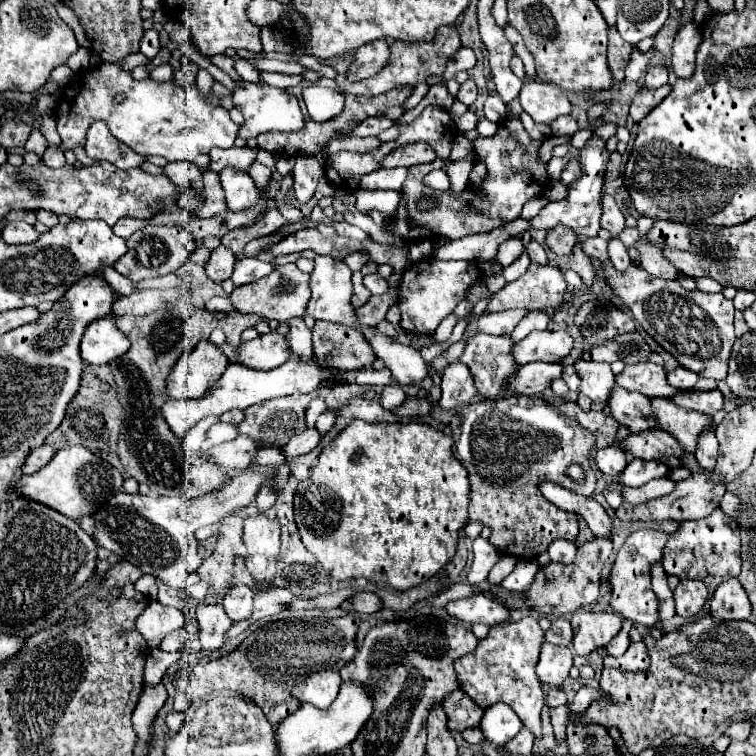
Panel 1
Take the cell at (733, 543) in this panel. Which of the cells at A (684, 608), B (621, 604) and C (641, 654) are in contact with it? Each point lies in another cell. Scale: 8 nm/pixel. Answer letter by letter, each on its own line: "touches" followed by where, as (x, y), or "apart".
A: touches (692, 578)
B: touches (663, 548)
C: apart

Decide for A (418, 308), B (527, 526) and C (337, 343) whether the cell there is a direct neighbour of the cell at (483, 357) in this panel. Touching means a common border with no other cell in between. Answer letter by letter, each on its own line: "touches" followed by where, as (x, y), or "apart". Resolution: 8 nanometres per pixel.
A: apart
B: touches (497, 399)
C: apart

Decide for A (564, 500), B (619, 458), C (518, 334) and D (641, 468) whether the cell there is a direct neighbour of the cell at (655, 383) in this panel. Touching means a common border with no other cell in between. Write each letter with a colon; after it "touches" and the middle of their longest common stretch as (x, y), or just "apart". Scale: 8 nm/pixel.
A: apart
B: apart
C: apart
D: apart

